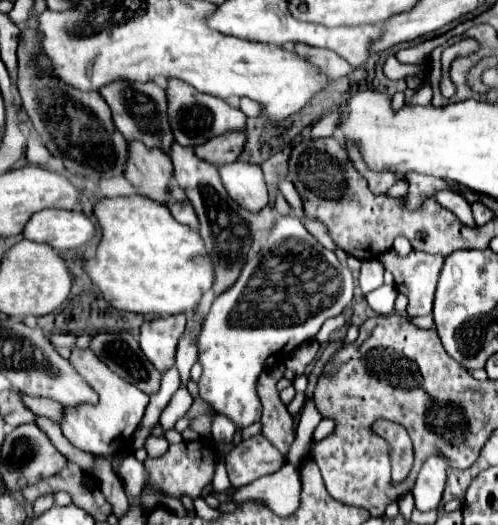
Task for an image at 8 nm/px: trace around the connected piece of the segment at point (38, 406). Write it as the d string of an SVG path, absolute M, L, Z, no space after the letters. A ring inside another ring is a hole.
M23 394L23 400L25 400L25 404L27 404L33 412L43 414L43 416L55 420L57 424L61 422L61 418L63 418L63 406L61 406L61 404L57 404L57 402L53 402L53 400L45 400L45 398L31 398L31 396L25 396L25 394Z

